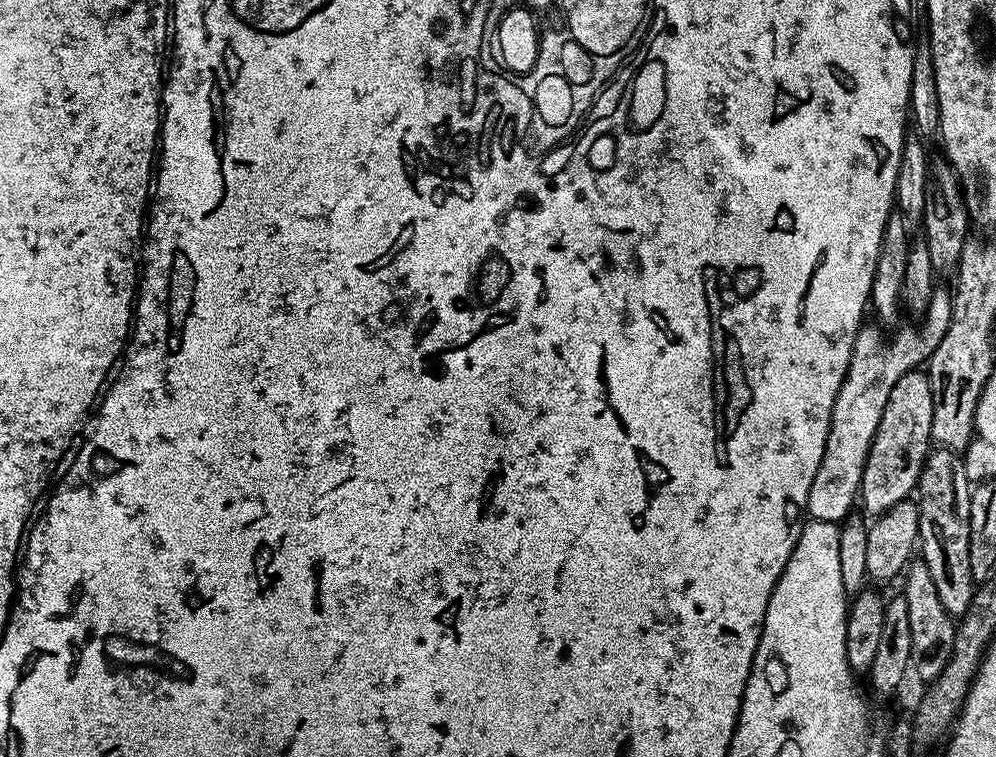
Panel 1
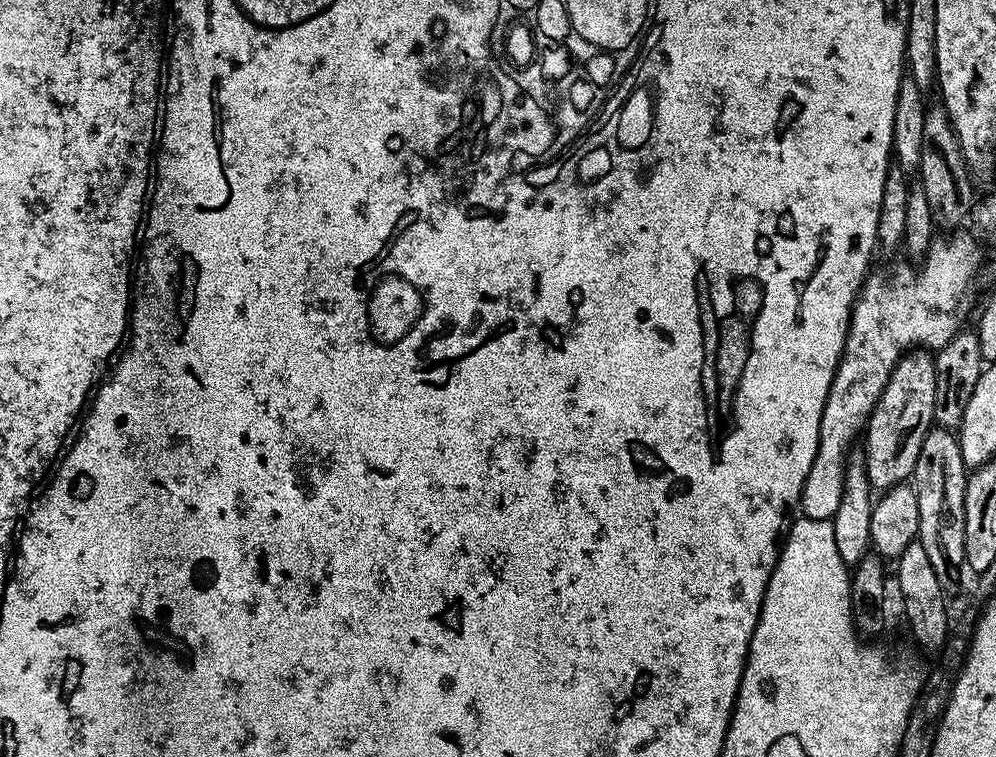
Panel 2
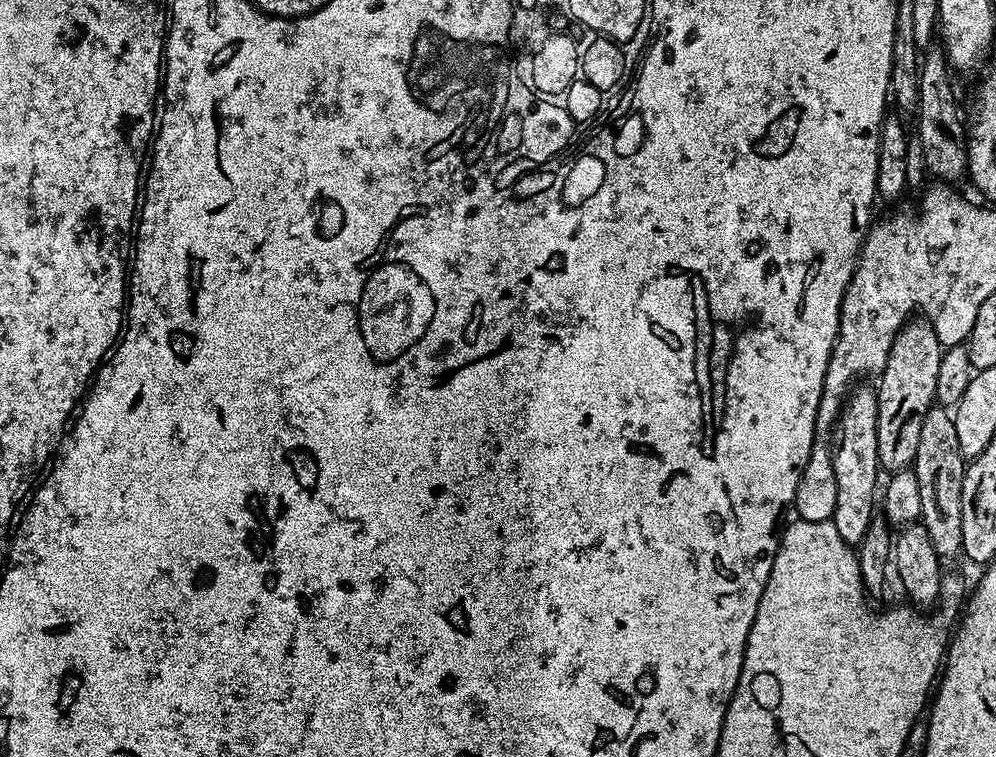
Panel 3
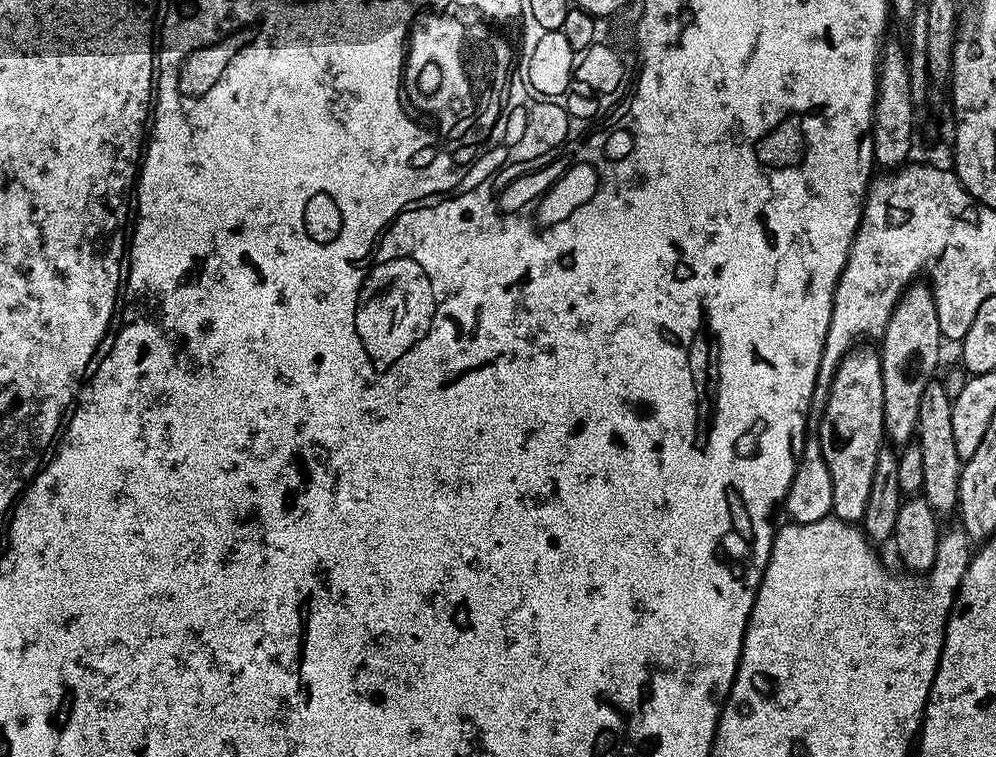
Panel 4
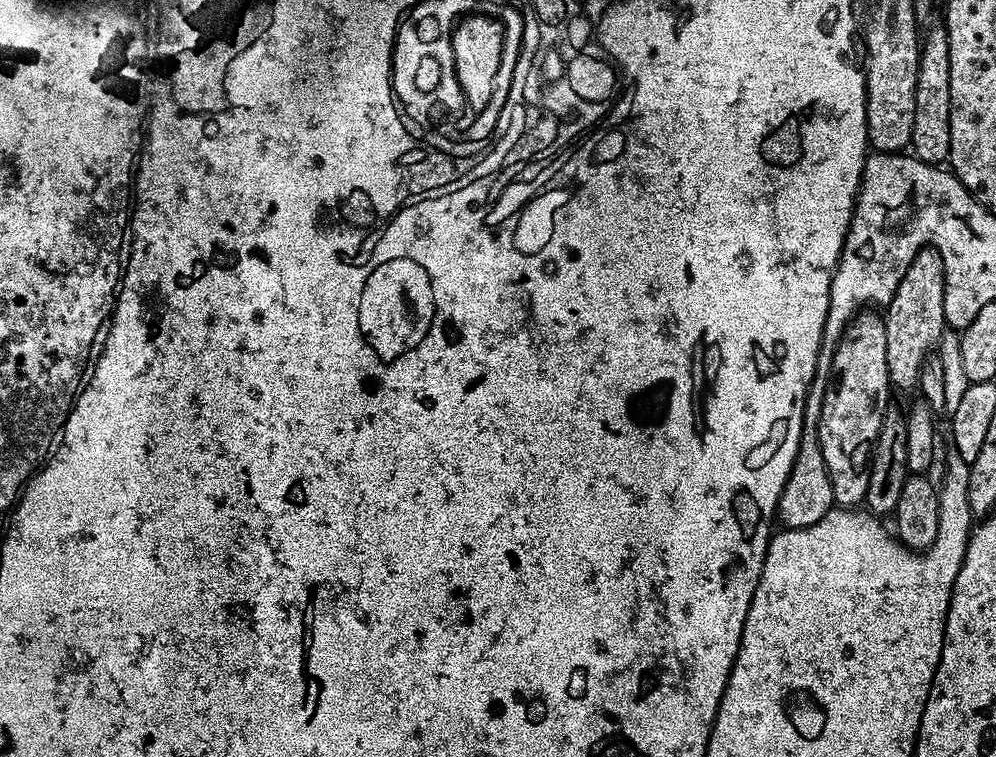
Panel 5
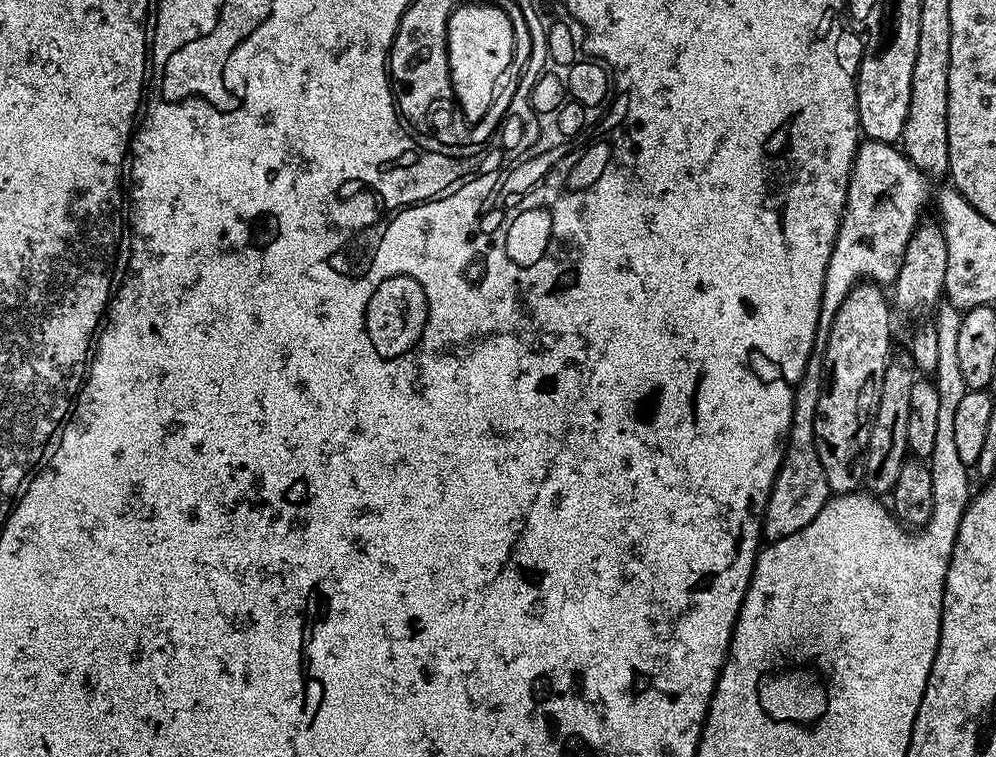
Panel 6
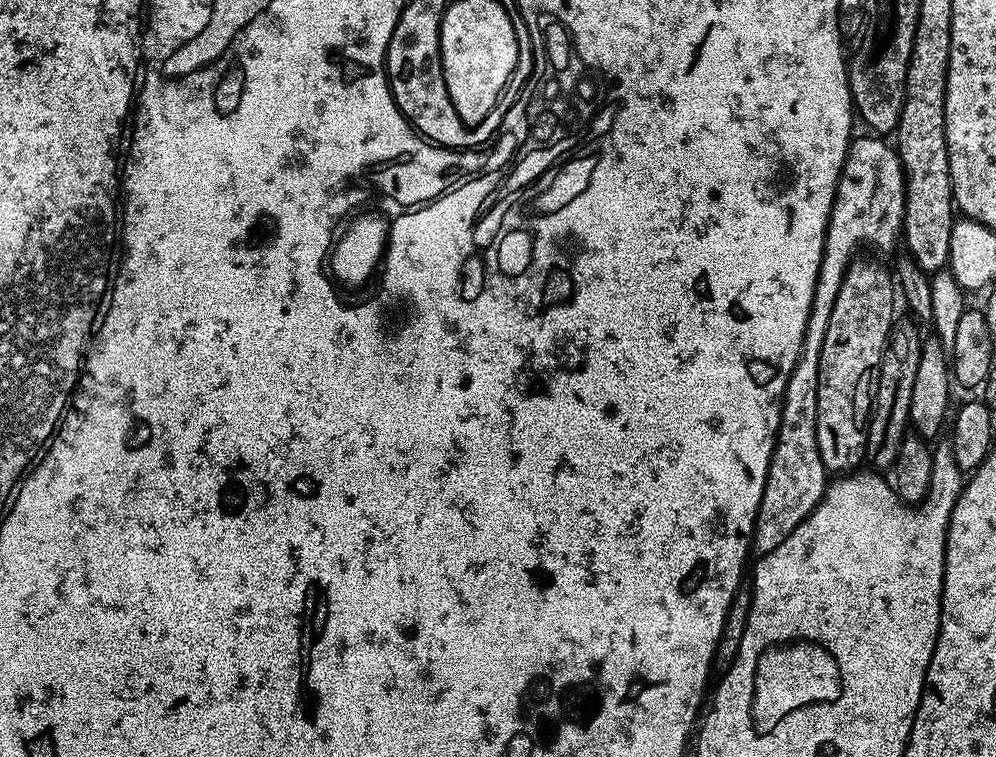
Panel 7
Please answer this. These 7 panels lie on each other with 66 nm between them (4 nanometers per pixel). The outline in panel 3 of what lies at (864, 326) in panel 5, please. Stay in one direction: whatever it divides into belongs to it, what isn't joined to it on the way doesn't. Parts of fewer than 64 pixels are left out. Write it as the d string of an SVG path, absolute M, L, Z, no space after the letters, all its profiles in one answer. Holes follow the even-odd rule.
M853 391L844 406L844 413L841 414L840 421L836 424L836 433L832 436L836 445L831 445L830 448L834 462L834 482L838 486L831 522L838 530L838 534L842 534L846 543L858 546L877 511L878 485L881 483L880 475L882 475L876 433L876 419L878 418L876 392Z

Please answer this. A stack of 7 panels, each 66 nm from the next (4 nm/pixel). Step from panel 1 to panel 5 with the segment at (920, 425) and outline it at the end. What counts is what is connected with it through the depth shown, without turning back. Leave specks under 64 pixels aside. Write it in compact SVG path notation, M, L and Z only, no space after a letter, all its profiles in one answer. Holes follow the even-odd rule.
M920 248L914 262L906 266L898 290L882 316L886 326L886 366L888 382L893 389L908 392L920 383L922 362L939 345L946 331L944 323L944 263L935 248Z

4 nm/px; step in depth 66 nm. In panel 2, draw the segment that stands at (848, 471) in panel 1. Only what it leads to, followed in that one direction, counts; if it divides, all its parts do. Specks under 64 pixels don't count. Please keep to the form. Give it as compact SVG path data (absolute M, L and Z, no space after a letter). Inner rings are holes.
M958 234L945 235L948 236L945 240L934 239L927 256L917 268L900 268L893 276L888 277L873 271L864 277L864 285L856 295L856 304L848 323L844 353L840 365L836 367L834 382L830 382L830 394L822 410L818 454L814 454L814 466L810 466L810 474L806 474L806 482L802 486L798 508L799 511L804 511L801 513L807 519L831 520L838 510L838 502L842 502L844 471L848 469L850 453L853 451L852 443L861 439L868 417L876 409L878 398L898 361L917 346L924 350L944 348L965 327L964 319L967 318L972 304L968 300L960 300L960 288L966 287L968 279L976 272L976 248L970 237L954 235Z

